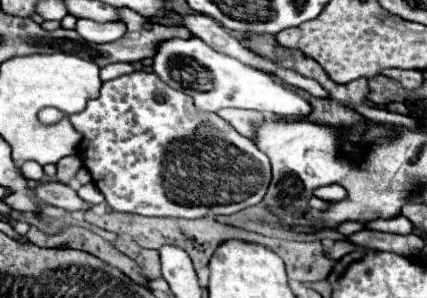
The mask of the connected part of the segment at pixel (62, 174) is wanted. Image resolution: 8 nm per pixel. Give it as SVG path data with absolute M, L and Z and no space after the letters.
M69 155L69 157L63 157L59 163L57 163L57 181L63 181L63 183L71 183L73 177L77 175L77 171L83 167L83 163L79 161L77 155Z

